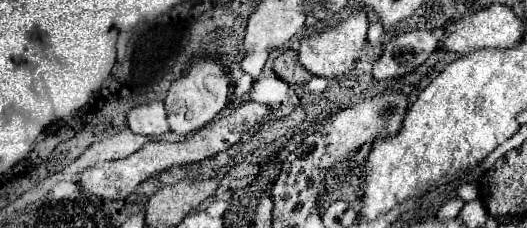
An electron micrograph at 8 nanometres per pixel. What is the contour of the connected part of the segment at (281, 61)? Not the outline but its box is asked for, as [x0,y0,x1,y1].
[274,49,310,87]

